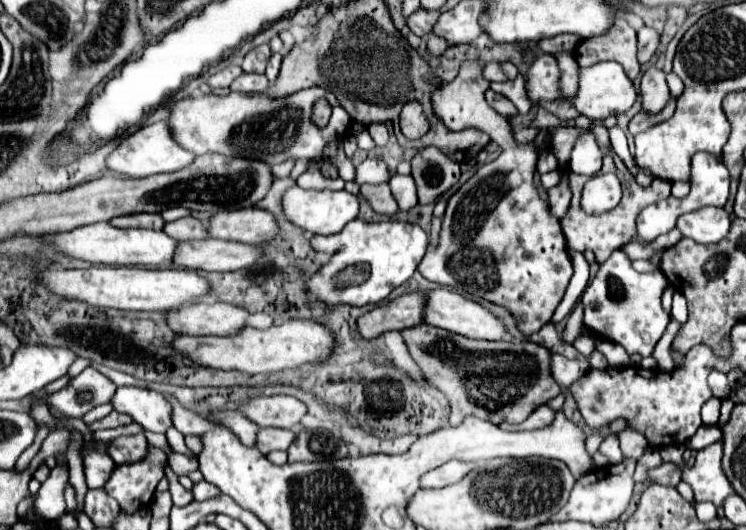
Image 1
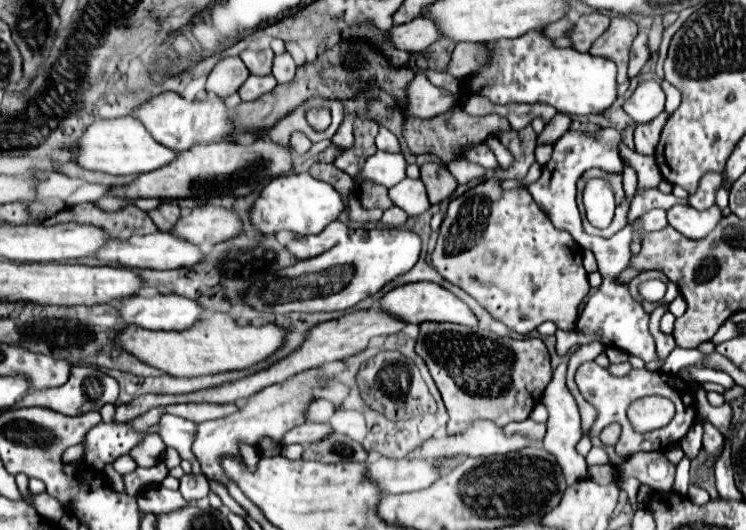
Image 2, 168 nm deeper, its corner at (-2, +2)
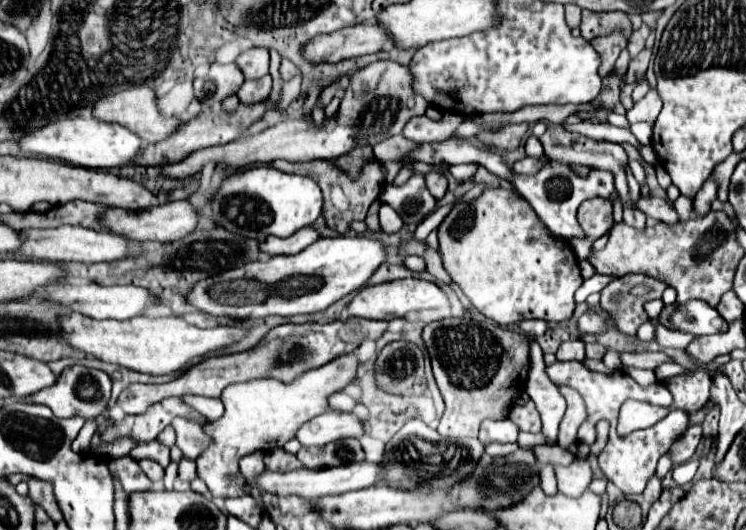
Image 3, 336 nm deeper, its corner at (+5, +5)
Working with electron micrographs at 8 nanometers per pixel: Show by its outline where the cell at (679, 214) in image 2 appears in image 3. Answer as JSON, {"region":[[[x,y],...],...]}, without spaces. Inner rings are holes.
{"region":[[[638,197],[636,201],[636,209],[640,209],[644,215],[658,219],[662,223],[676,223],[678,215],[672,207],[670,201],[666,199],[658,199],[658,197]]]}

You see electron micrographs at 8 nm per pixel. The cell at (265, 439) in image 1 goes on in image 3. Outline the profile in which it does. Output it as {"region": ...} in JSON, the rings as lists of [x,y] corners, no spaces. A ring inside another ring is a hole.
{"region":[[[328,411],[312,421],[304,423],[296,435],[296,439],[304,447],[322,447],[332,441],[340,441],[346,437],[362,437],[364,435],[364,423],[360,417],[352,413],[340,413],[340,411]]]}

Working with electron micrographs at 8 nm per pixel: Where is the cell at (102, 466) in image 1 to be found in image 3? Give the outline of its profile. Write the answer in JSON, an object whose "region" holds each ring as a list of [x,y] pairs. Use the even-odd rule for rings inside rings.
{"region":[[[154,439],[154,441],[148,441],[148,443],[144,443],[144,445],[140,443],[136,449],[130,451],[130,455],[136,457],[136,459],[144,459],[144,457],[154,459],[154,461],[158,461],[162,467],[168,467],[168,463],[170,463],[170,449],[168,449],[166,445],[162,445],[162,443],[158,443],[156,439]]]}

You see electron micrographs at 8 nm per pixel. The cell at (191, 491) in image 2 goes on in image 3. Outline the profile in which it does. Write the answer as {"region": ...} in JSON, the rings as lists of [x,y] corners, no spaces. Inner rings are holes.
{"region":[[[182,457],[180,469],[178,469],[178,477],[180,477],[182,481],[186,481],[186,483],[190,483],[192,479],[196,479],[196,477],[198,477],[198,475],[196,475],[196,461]]]}

